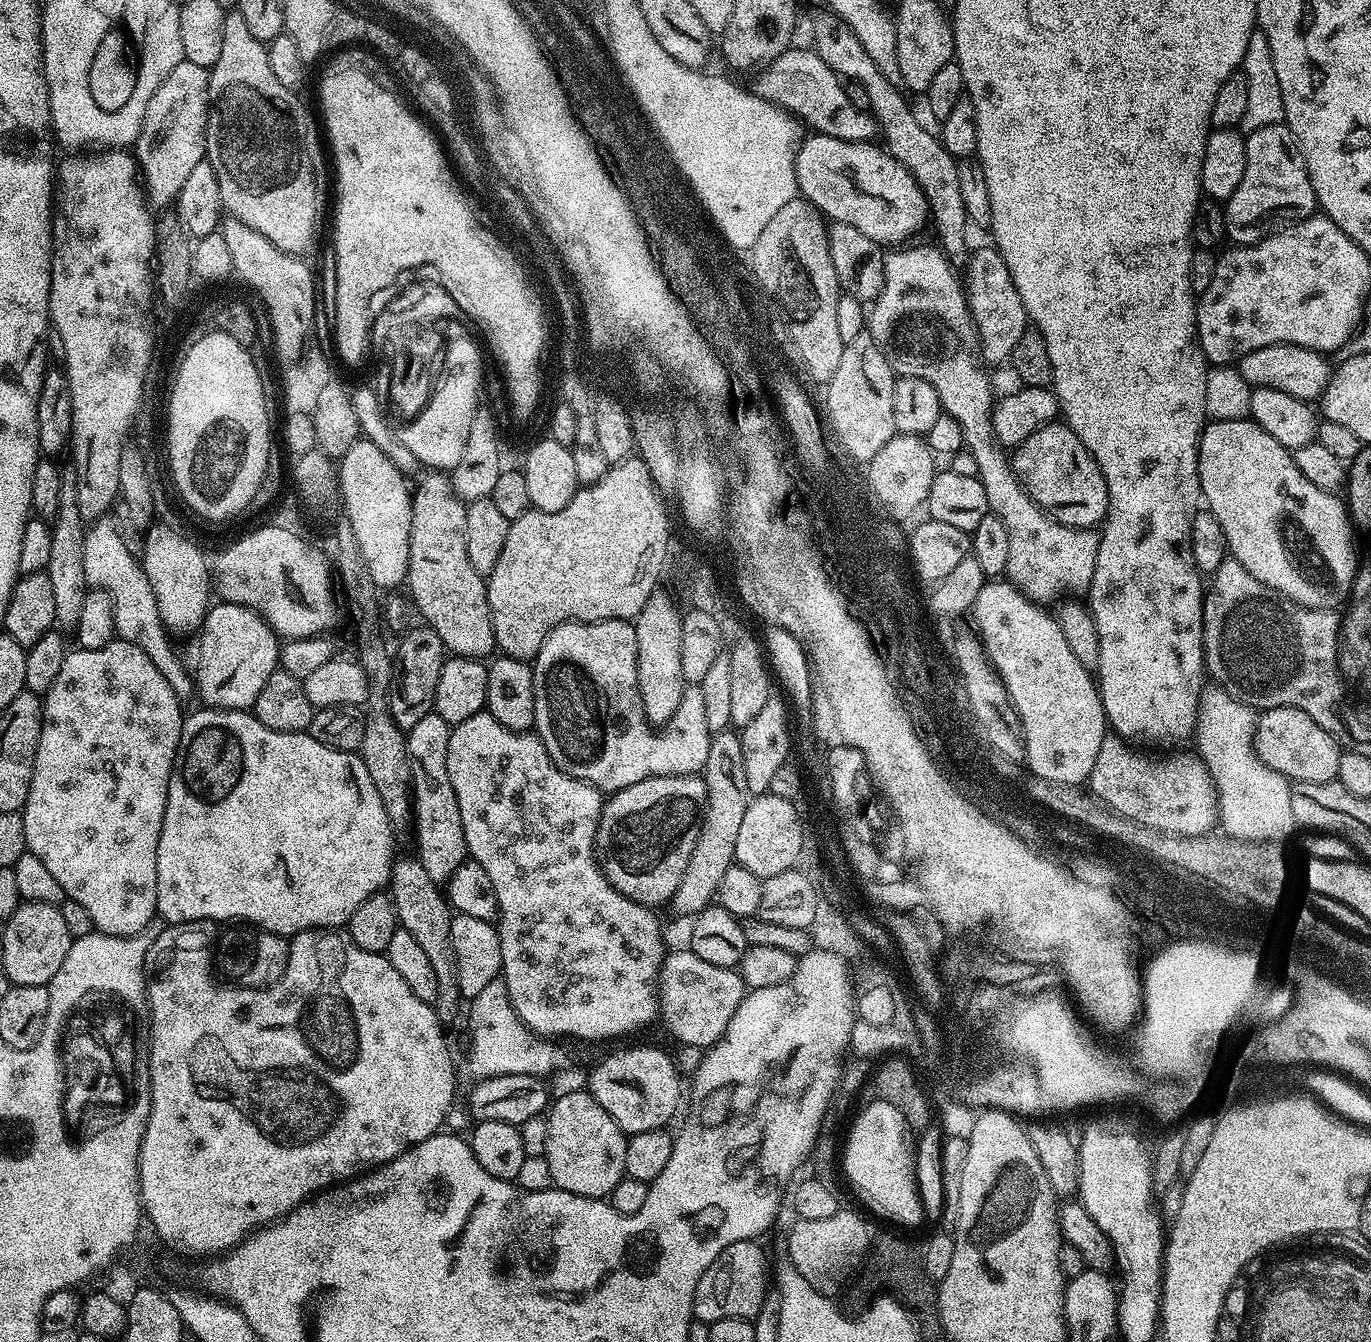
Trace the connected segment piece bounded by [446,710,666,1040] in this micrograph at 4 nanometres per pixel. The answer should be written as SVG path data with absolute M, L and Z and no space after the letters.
M487 710L474 714L474 718L466 718L466 722L452 728L450 746L446 750L446 770L450 774L450 786L454 786L454 798L458 798L468 856L476 860L478 866L482 866L496 895L498 931L502 946L502 979L518 1018L522 1018L525 1026L541 1038L577 1036L580 1040L608 1040L611 1036L628 1036L631 1032L646 1027L652 1019L655 1021L658 1016L658 1000L654 993L653 981L657 979L660 965L664 962L666 947L664 948L664 940L660 937L656 916L652 913L655 911L621 895L600 873L594 853L596 827L605 801L600 789L558 770L539 736L526 732L511 732Z

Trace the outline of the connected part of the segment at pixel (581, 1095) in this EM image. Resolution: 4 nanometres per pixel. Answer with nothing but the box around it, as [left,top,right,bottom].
[543,1090,628,1200]

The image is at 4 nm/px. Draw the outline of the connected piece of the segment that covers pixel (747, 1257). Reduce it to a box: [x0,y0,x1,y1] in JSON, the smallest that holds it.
[692,1240,770,1322]

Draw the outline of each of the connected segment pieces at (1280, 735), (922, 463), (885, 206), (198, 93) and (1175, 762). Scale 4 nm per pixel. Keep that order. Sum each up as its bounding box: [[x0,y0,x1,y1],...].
[[1252,706,1341,784],[868,434,938,517],[796,134,930,246],[134,60,209,206],[1090,735,1220,835]]

